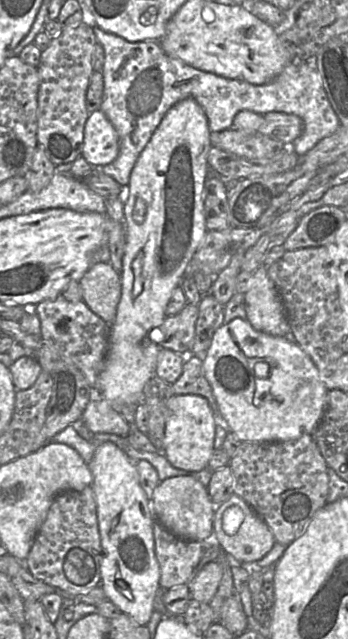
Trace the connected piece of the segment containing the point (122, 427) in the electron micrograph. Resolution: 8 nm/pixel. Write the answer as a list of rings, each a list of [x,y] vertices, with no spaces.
[[[91,388],[90,402],[88,403],[82,421],[94,433],[110,433],[127,435],[129,423],[122,414],[115,410],[112,404],[102,398],[100,390]]]

